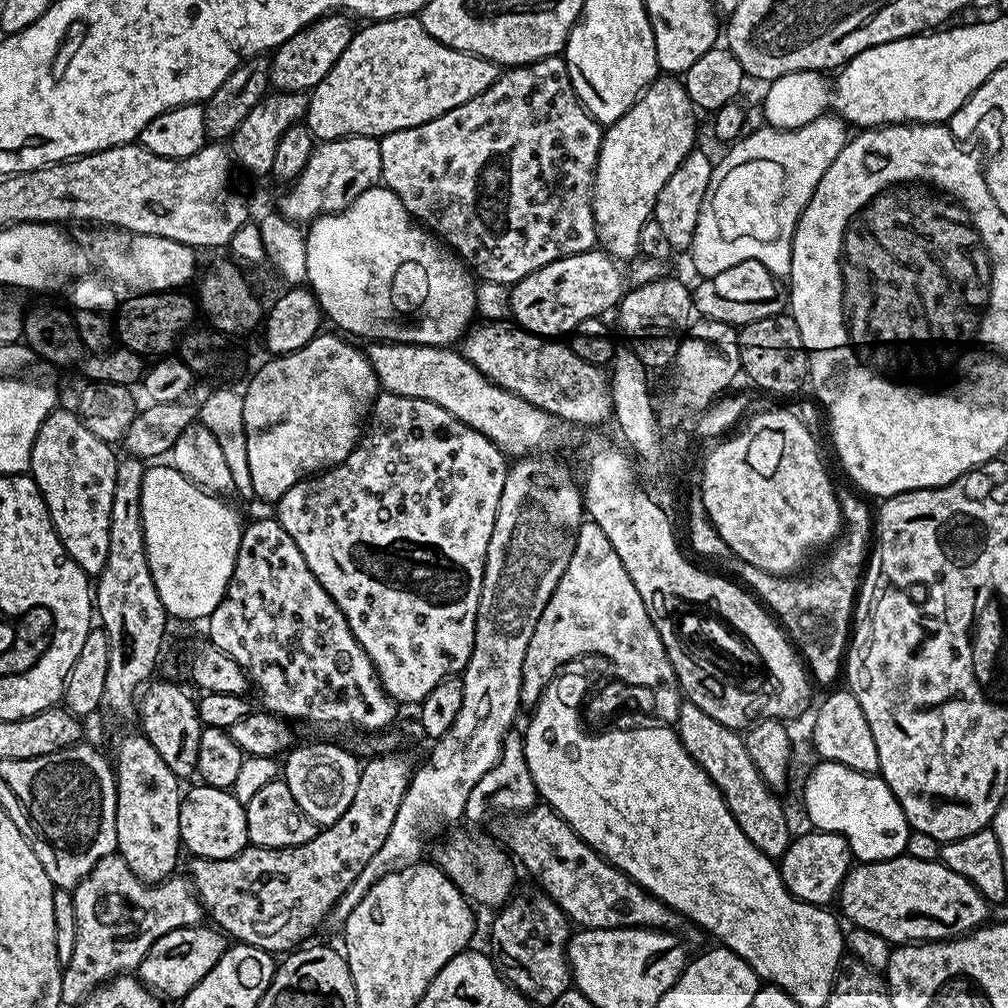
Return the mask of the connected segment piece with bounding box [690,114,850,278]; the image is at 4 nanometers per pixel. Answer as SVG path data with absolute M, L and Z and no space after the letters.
M825 114L801 128L762 126L758 131L748 132L735 141L725 151L729 152L725 154L724 161L715 165L710 203L692 239L690 255L698 274L696 276L712 277L730 266L757 259L776 278L787 277L792 270L792 239L796 227L800 225L800 216L811 203L816 187L822 182L822 176L826 174L826 170L830 170L830 162L838 158L849 139L849 125L835 114Z

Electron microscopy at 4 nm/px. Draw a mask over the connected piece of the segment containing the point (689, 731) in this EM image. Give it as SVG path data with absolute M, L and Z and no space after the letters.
M687 702L681 703L680 712L674 717L674 731L679 736L682 746L698 762L702 770L718 786L728 804L730 814L734 814L734 822L754 842L754 846L762 854L773 858L783 856L784 851L792 845L794 831L788 825L788 816L784 813L784 804L777 793L765 784L762 774L758 774L758 766L750 758L744 745L744 736L735 728L722 726L722 722L714 722L710 714L698 710L698 706Z

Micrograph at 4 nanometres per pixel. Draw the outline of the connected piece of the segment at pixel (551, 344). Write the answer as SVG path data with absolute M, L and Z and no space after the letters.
M507 319L487 320L476 322L464 333L458 344L460 355L467 360L490 382L502 386L508 392L513 392L516 396L521 396L526 402L538 406L544 412L549 412L551 416L557 416L560 420L565 420L567 424L579 426L579 424L600 424L603 420L613 419L613 407L611 386L609 384L609 373L601 365L582 362L578 354L567 343L556 338L547 336L535 336L521 328L515 322Z

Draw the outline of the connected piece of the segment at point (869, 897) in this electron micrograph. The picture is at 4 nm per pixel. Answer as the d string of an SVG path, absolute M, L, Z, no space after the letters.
M903 854L892 860L857 863L842 882L838 905L844 911L843 919L849 925L870 930L886 938L893 946L917 942L943 942L969 935L985 923L988 916L989 901L973 884L966 882L962 874L954 874L940 860L919 860Z

